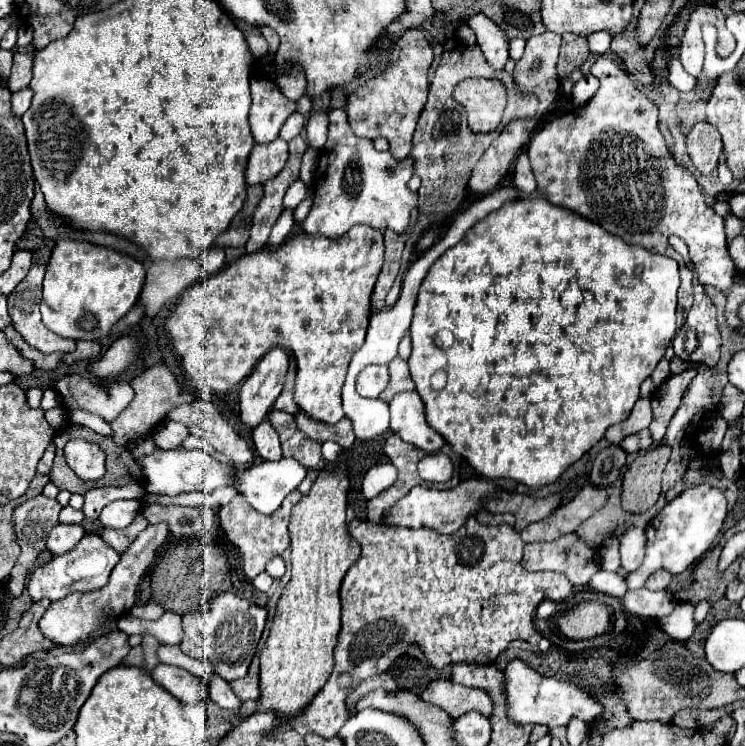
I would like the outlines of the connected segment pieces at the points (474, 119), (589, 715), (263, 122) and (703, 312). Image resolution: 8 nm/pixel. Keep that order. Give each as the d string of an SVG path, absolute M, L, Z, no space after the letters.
M471 77L455 85L453 99L465 107L473 133L489 133L501 123L507 93L499 81Z
M511 661L505 669L505 689L507 689L507 709L509 717L519 725L539 723L547 727L567 727L571 719L581 719L585 723L593 723L601 713L603 705L591 693L579 689L573 683L545 677L527 667L523 661Z
M257 73L251 77L251 95L253 105L249 111L249 125L255 143L275 141L281 125L291 113L297 111L297 103L289 101L275 81Z
M701 283L695 285L695 303L689 309L685 325L673 339L675 355L687 363L717 365L721 349L721 333L717 327L717 311L713 301L705 295Z

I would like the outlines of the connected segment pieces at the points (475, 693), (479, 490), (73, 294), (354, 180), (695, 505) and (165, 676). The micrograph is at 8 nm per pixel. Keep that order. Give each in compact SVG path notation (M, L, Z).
M435 679L425 689L421 699L431 705L441 705L455 719L469 711L479 711L481 715L487 715L487 717L493 713L493 703L489 693L485 693L483 689L459 685L451 679Z
M467 479L467 481L461 481L453 489L415 487L385 513L385 523L409 527L409 529L429 527L429 529L435 529L439 535L451 535L467 521L467 517L471 513L481 509L481 499L487 493L495 493L495 491L497 491L497 487L489 481L483 481L483 479Z
M59 239L43 279L41 315L47 329L67 339L107 337L111 327L137 303L145 281L145 265L109 247L89 241Z
M343 109L329 111L329 139L323 145L319 167L315 171L315 197L311 211L301 225L307 235L323 235L329 239L337 239L345 235L353 225L369 225L375 229L393 229L397 233L403 233L409 223L409 213L413 207L417 207L417 193L409 191L407 181L413 175L413 157L395 159L389 151L375 151L371 139L357 137L347 123Z
M695 485L683 491L673 501L669 501L645 527L647 553L641 569L633 571L627 577L629 589L643 587L647 577L657 569L667 569L669 573L677 575L695 565L697 559L703 557L703 553L711 547L711 543L719 535L725 517L727 517L727 499L719 489L711 485Z
M159 665L151 671L153 679L165 687L171 695L175 695L181 703L203 703L209 699L209 681L195 677L193 673L175 667L175 665Z

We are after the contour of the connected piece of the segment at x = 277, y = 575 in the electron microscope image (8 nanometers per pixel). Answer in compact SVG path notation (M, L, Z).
M273 557L269 563L267 563L267 573L273 577L273 579L281 579L283 573L285 573L285 563L281 557Z

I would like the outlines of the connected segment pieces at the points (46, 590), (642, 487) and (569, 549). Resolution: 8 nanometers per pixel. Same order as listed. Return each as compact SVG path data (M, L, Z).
M85 533L83 539L67 553L61 557L53 557L49 563L33 567L27 579L27 591L33 601L41 599L51 599L57 601L73 591L89 591L89 589L99 589L101 585L107 583L113 567L119 561L119 553L109 547L99 535L95 533Z
M653 445L647 453L637 455L625 471L621 505L625 511L647 511L661 493L661 473L669 461L669 445Z
M567 533L549 543L527 543L525 545L525 567L529 571L557 571L581 587L587 585L593 573L597 573L599 553L581 545L575 533Z

